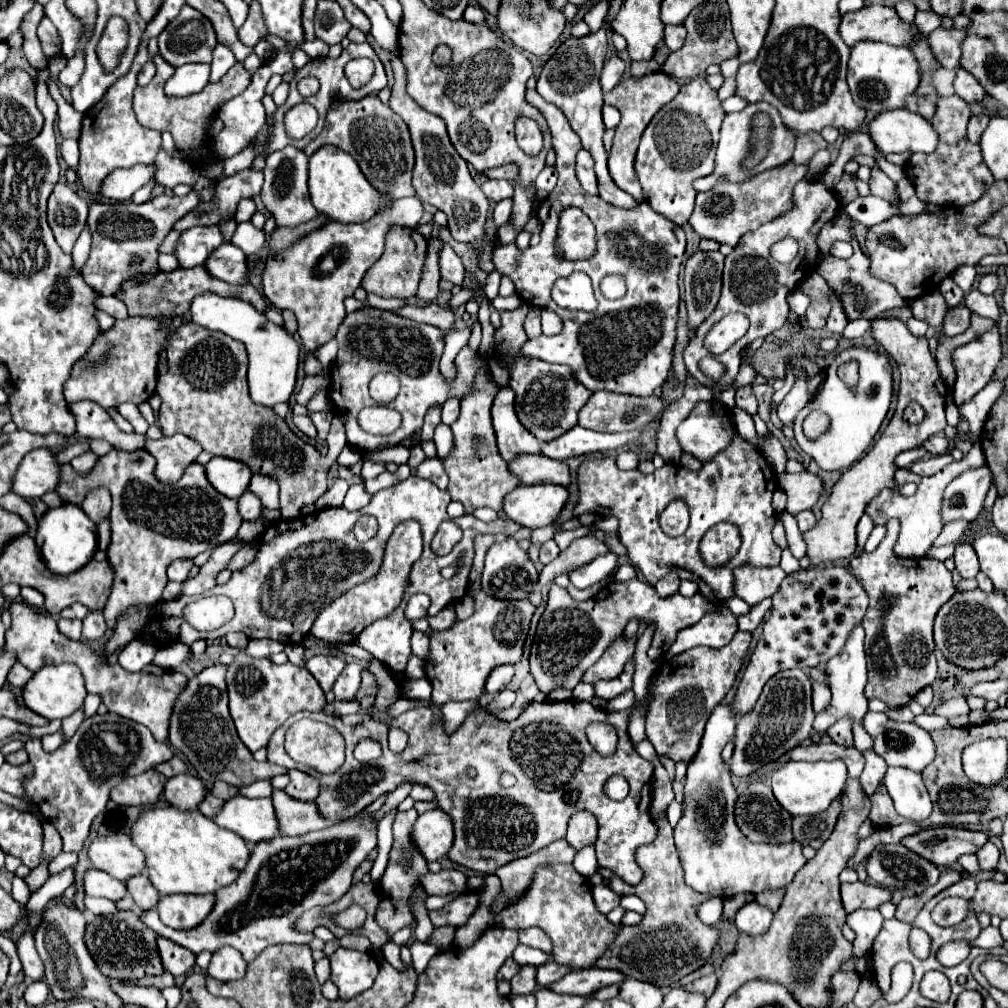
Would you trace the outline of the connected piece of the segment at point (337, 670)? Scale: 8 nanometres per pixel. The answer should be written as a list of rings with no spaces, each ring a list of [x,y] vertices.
[[[321,654],[307,660],[307,670],[317,678],[323,692],[329,692],[333,688],[333,682],[343,672],[343,668],[345,668],[345,660],[341,660],[339,656]]]

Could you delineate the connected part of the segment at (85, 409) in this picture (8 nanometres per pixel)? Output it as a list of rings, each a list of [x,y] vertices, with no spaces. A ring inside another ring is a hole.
[[[83,400],[83,402],[71,404],[71,410],[77,416],[77,434],[81,438],[87,438],[87,440],[103,438],[111,442],[117,450],[127,450],[127,452],[141,450],[145,444],[145,436],[125,434],[123,430],[119,430],[115,420],[109,416],[109,412],[99,404]]]

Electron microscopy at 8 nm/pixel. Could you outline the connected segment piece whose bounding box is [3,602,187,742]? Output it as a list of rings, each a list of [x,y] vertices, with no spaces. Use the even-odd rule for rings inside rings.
[[[25,602],[11,604],[11,618],[13,618],[13,624],[7,630],[3,652],[7,652],[7,650],[17,652],[19,662],[25,664],[33,672],[43,668],[45,664],[63,664],[63,662],[77,664],[85,676],[87,690],[91,694],[99,694],[101,702],[109,708],[109,712],[119,714],[123,718],[131,718],[133,722],[147,726],[153,732],[155,740],[167,742],[169,716],[173,712],[173,704],[175,704],[177,696],[181,694],[181,690],[187,682],[185,674],[175,672],[175,670],[165,670],[155,664],[145,666],[141,672],[125,672],[119,664],[109,666],[107,660],[99,652],[95,652],[89,644],[85,644],[81,640],[73,642],[73,640],[61,636],[61,632],[57,630],[57,622],[51,616],[35,612]]]

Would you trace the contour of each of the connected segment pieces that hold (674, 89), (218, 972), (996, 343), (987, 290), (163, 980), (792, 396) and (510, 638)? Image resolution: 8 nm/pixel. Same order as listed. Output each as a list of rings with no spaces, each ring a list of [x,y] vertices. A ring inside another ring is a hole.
[[[653,72],[649,76],[643,76],[639,80],[635,78],[625,78],[623,82],[617,84],[617,88],[613,88],[611,92],[605,92],[603,98],[605,98],[605,104],[613,104],[619,108],[621,112],[621,122],[617,126],[617,134],[615,134],[615,140],[613,140],[613,148],[611,148],[611,154],[609,154],[609,172],[611,172],[611,178],[613,182],[629,192],[633,198],[637,198],[639,202],[643,202],[643,190],[641,190],[641,184],[635,176],[635,168],[633,168],[633,162],[635,162],[635,152],[637,152],[637,146],[639,146],[639,138],[643,134],[643,130],[647,128],[647,124],[651,122],[651,118],[657,114],[657,110],[661,110],[661,106],[665,106],[667,102],[671,102],[677,92],[679,92],[681,84],[667,76],[665,72]]]
[[[221,948],[213,954],[211,964],[207,968],[207,974],[217,980],[239,980],[245,976],[247,962],[241,958],[241,954],[235,948]]]
[[[993,328],[981,338],[963,344],[961,348],[955,348],[951,360],[957,376],[953,386],[953,398],[959,404],[975,396],[991,380],[993,370],[1001,360],[999,330]]]
[[[987,274],[981,282],[979,282],[979,290],[983,294],[993,294],[997,290],[997,284],[999,284],[999,278],[997,274]]]
[[[165,972],[165,974],[161,974],[161,976],[149,976],[140,980],[132,980],[135,984],[139,984],[139,986],[157,986],[157,988],[167,988],[167,986],[175,986],[175,978],[169,974],[169,972]]]
[[[803,372],[795,374],[795,384],[793,384],[791,392],[781,400],[781,404],[777,408],[777,416],[783,422],[783,426],[791,424],[795,420],[795,416],[799,414],[799,410],[809,402],[807,382],[809,382],[809,378]]]
[[[487,534],[475,538],[475,560],[469,576],[469,594],[475,600],[475,612],[467,620],[459,620],[445,632],[431,636],[431,664],[427,660],[427,678],[433,684],[433,702],[449,700],[479,700],[489,672],[501,664],[517,664],[523,656],[525,638],[529,634],[535,606],[529,600],[493,600],[481,592],[481,568],[487,548],[507,540],[505,534]]]

